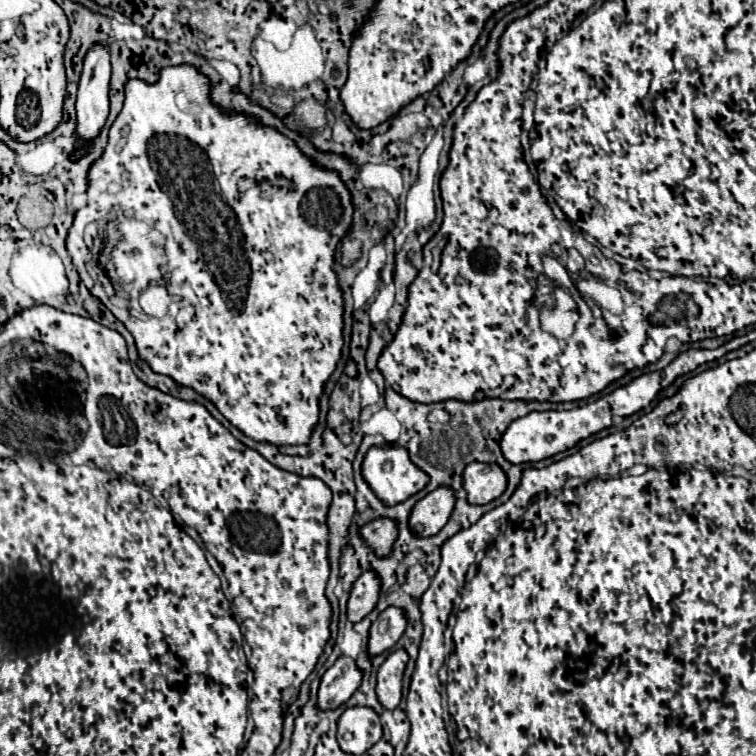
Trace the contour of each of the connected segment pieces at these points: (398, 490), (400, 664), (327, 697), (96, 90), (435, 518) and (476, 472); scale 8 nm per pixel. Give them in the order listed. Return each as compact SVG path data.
M382 444L382 446L374 446L368 450L364 464L362 464L362 474L364 480L370 484L370 488L376 492L376 496L384 502L384 504L398 504L404 502L406 498L410 498L412 494L420 492L426 484L428 484L428 476L426 472L422 472L408 456L406 448L402 446L394 446L394 444Z
M404 648L392 652L378 668L376 694L386 710L394 710L402 700L402 678L408 664L408 652Z
M340 656L332 668L326 670L318 690L318 706L332 710L342 706L362 684L362 670L350 656Z
M94 44L94 48L90 48L84 58L76 98L78 136L84 142L94 138L108 118L108 82L110 50L104 44Z
M436 488L426 494L410 512L410 528L416 536L436 534L450 518L456 504L456 492L452 488Z
M468 464L464 488L470 504L488 504L506 490L508 478L498 464Z

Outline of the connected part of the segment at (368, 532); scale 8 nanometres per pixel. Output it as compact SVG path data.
M378 518L370 524L364 524L360 530L362 538L378 556L388 556L394 540L398 538L398 520L394 518Z

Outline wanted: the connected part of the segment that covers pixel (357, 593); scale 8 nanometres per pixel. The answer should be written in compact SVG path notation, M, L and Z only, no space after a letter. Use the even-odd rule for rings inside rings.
M366 570L352 586L352 594L348 600L348 620L350 622L360 622L366 618L378 604L380 596L380 576L374 570Z

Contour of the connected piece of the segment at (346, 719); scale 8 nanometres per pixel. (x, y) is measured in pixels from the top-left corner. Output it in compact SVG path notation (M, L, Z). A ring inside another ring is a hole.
M352 706L338 718L338 744L350 754L364 754L382 738L380 716L372 708Z

